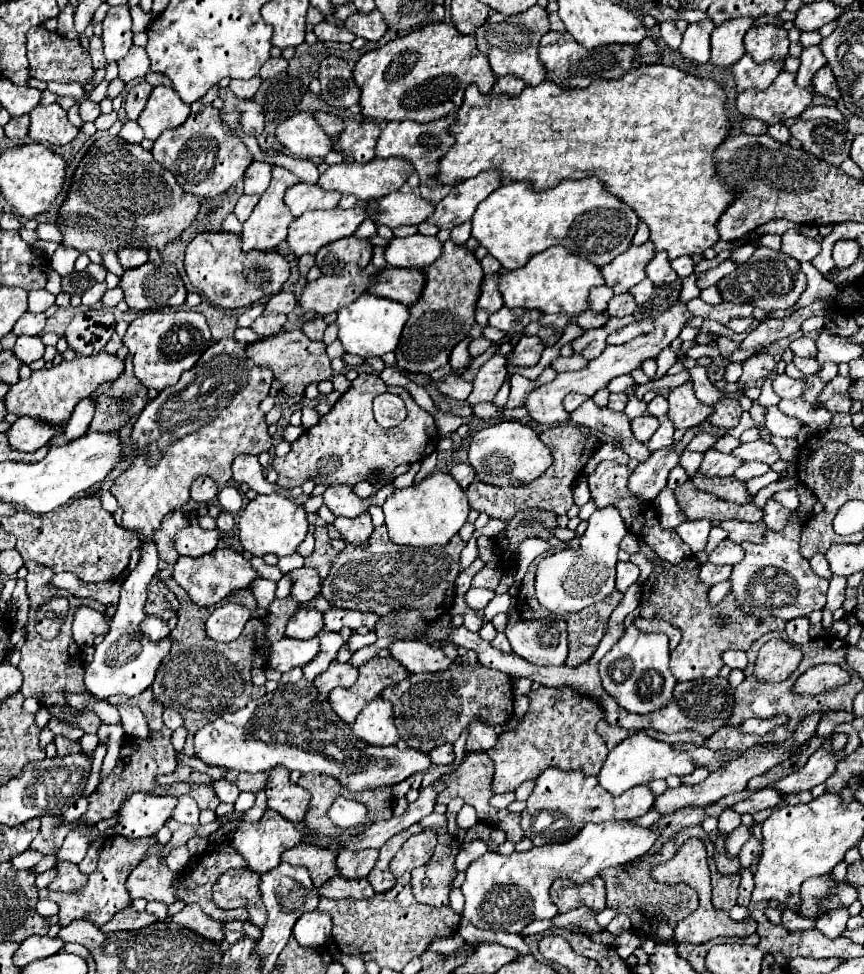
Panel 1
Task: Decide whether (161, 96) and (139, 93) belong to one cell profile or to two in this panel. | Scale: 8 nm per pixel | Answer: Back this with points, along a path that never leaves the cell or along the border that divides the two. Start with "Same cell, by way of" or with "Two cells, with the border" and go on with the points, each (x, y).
Two cells, with the border (137, 120), (140, 117), (142, 110), (144, 110), (144, 108), (146, 107), (146, 104), (148, 103), (153, 88)

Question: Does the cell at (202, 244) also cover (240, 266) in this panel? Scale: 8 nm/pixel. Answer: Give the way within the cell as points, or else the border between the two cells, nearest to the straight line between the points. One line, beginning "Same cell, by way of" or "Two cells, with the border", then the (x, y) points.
Same cell, by way of (214, 268)

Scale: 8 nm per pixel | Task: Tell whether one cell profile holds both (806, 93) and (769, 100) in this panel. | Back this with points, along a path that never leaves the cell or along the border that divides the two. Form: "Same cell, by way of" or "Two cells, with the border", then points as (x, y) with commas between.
Same cell, by way of (788, 99)

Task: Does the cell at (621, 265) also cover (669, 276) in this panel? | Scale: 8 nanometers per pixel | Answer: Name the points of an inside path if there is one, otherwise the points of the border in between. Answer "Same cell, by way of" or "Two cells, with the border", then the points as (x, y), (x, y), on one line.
Two cells, with the border (647, 277), (645, 269), (646, 266), (650, 263), (650, 260), (654, 258), (655, 253)

